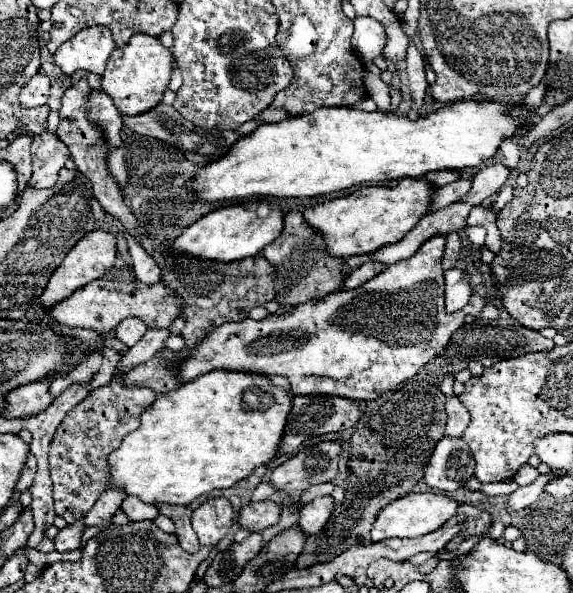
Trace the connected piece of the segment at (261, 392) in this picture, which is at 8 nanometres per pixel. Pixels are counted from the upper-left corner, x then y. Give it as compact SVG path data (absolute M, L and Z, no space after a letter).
M225 370L199 376L159 396L151 408L141 414L141 426L127 434L121 446L109 454L109 486L123 490L125 496L137 496L147 504L189 504L211 490L231 488L257 466L273 460L289 410L289 396L263 376Z

